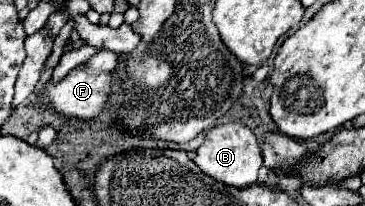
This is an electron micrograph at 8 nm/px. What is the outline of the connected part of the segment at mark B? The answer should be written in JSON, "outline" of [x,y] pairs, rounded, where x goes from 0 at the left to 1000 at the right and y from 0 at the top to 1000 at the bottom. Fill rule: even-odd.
{"outline":[[[627,592],[627,602],[605,602],[605,612],[589,612],[584,631],[573,631],[556,699],[545,709],[545,728],[534,728],[523,748],[523,777],[578,864],[589,864],[611,893],[644,903],[644,913],[671,913],[671,903],[688,903],[693,883],[704,883],[704,845],[721,796],[715,709],[710,709],[699,650],[660,592]]]}

